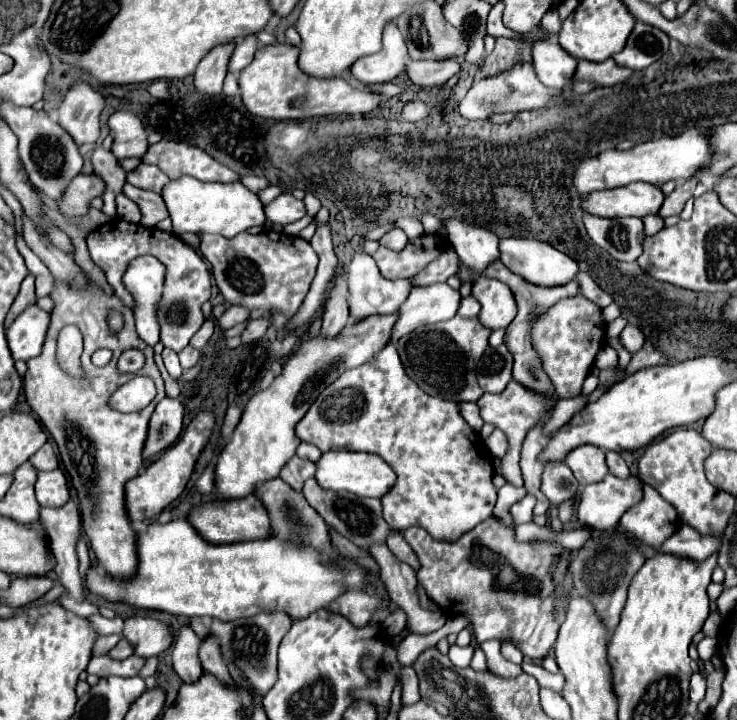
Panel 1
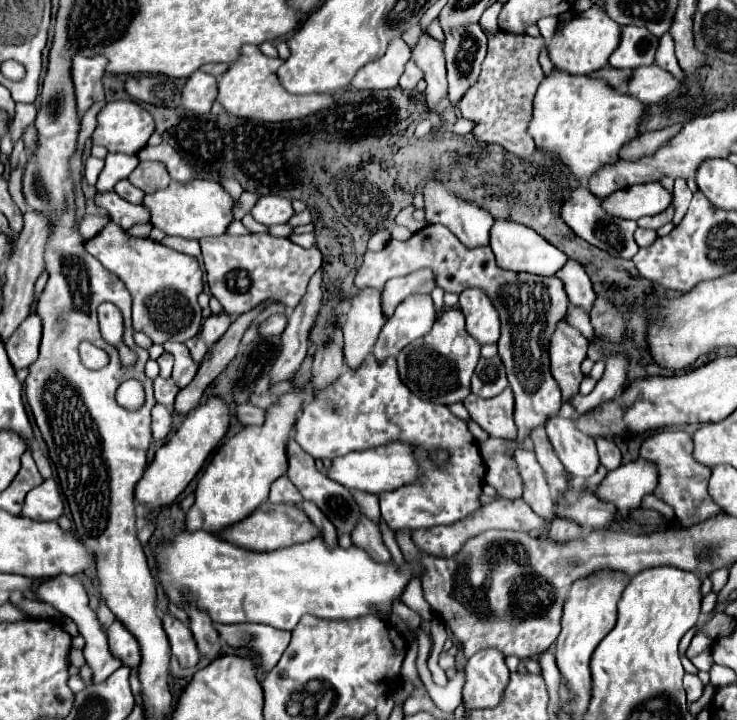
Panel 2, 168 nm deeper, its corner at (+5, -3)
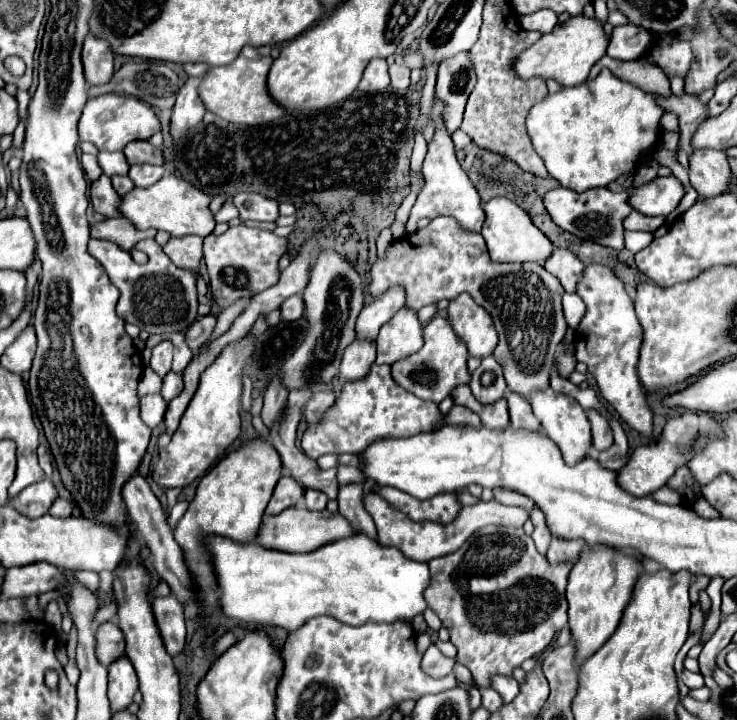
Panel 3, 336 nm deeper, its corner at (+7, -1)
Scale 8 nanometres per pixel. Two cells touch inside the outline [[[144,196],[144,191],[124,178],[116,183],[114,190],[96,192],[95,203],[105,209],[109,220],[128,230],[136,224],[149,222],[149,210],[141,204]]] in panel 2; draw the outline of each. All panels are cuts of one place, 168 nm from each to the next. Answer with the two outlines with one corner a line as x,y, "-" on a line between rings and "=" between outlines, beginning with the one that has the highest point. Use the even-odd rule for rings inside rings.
127,178
122,179
116,183
114,192
125,201
129,201
134,204
141,204
144,200
145,193
139,187
134,187
=
114,190
109,192
96,192
95,203
105,209
109,220
117,223
124,230
128,230
130,227
139,223
148,223
151,217
147,207
140,203
134,204
125,201

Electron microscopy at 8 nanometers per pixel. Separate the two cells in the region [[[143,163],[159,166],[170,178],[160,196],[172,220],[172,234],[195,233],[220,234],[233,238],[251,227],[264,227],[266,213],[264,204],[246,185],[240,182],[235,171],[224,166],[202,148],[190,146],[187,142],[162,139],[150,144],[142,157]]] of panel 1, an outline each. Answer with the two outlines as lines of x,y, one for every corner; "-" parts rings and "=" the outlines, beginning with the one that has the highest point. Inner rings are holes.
162,139
156,144
150,144
142,161
159,166
170,180
177,180
186,175
209,182
240,181
240,176
231,168
212,158
202,148
190,146
187,142
=
182,176
177,180
170,180
160,192
170,220
172,220
172,234
195,233
220,234
226,238
233,238
237,234
246,232
251,227
264,227
266,213
264,204
242,182
209,182
198,180
193,176

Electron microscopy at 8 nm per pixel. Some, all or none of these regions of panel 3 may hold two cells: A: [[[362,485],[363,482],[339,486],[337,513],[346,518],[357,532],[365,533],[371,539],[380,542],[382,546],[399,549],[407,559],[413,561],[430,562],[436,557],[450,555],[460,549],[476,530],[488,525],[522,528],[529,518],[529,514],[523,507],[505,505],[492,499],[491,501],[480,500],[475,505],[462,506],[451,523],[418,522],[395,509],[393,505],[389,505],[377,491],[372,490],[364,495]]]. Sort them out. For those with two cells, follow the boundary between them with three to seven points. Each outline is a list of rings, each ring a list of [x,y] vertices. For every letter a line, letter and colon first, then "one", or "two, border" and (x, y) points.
A: two, border (363, 494), (362, 504), (373, 521), (377, 539)

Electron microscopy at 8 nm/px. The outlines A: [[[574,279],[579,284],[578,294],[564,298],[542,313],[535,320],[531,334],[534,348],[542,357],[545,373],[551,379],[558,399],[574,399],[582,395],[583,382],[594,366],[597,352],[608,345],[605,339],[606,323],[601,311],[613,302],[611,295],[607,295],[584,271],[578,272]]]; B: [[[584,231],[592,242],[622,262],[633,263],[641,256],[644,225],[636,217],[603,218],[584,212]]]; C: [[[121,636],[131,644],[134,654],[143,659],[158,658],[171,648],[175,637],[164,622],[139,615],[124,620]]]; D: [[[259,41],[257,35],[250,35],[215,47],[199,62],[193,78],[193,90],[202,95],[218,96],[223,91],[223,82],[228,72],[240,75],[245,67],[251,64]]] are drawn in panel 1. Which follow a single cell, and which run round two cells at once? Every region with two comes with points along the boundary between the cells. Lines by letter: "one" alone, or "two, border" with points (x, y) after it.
A: two, border (578, 293), (596, 303), (601, 309)
B: one
C: one
D: two, border (235, 42), (227, 61), (228, 71)

